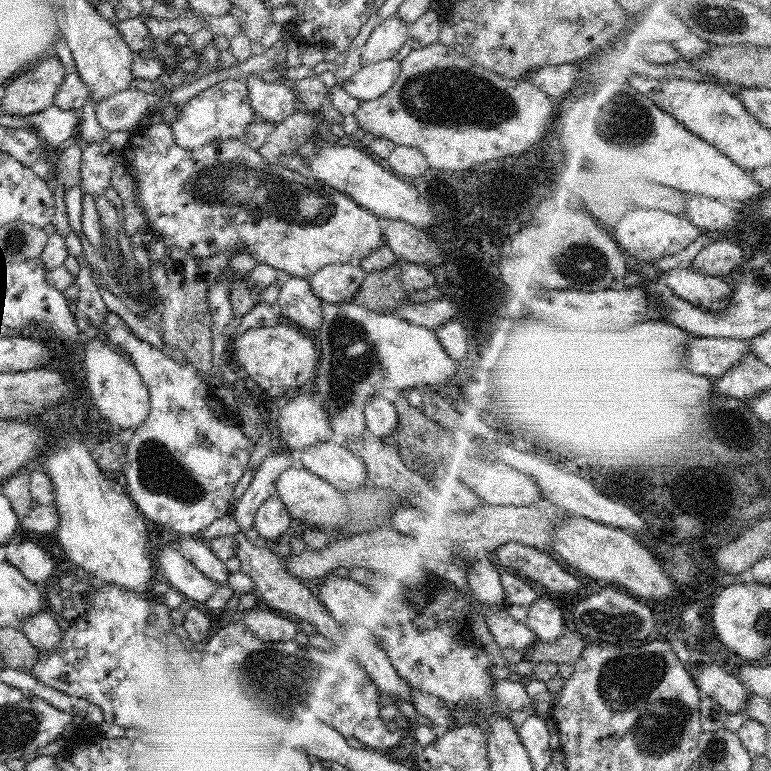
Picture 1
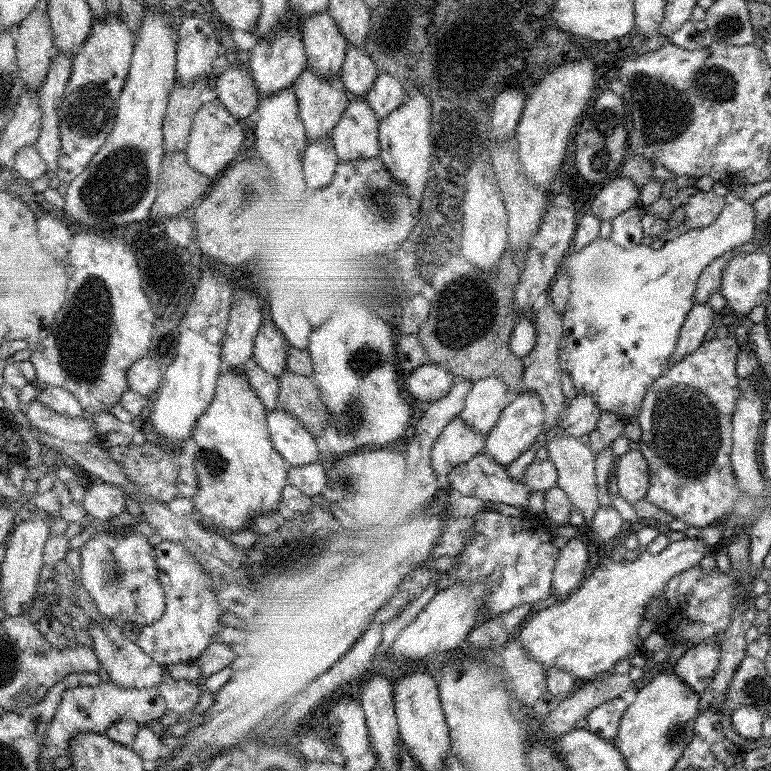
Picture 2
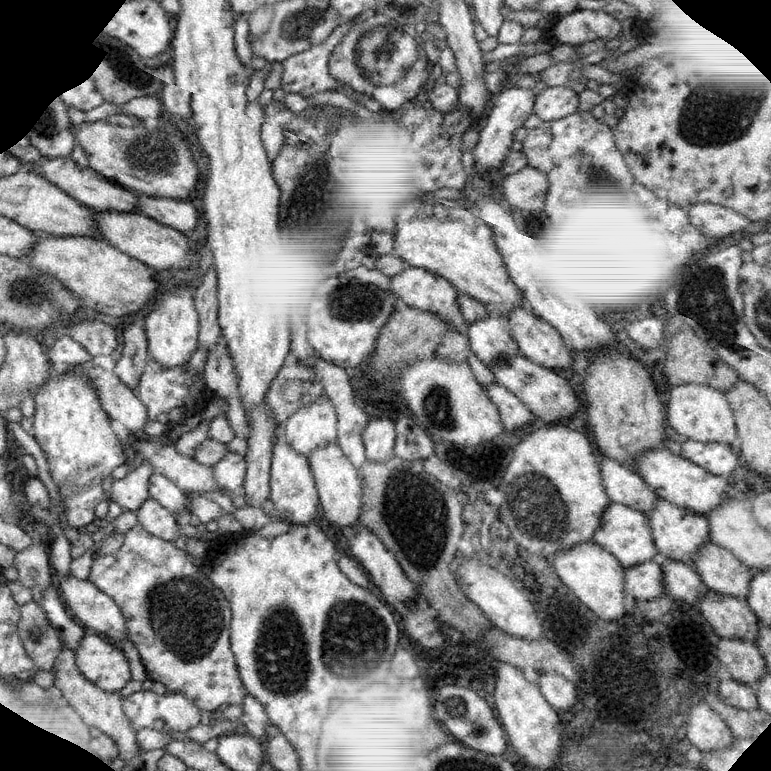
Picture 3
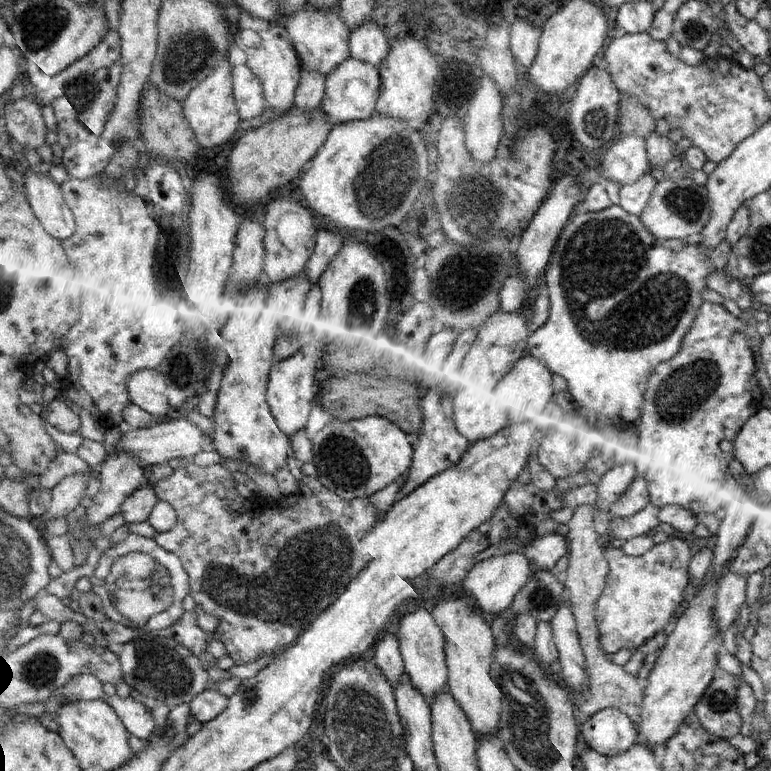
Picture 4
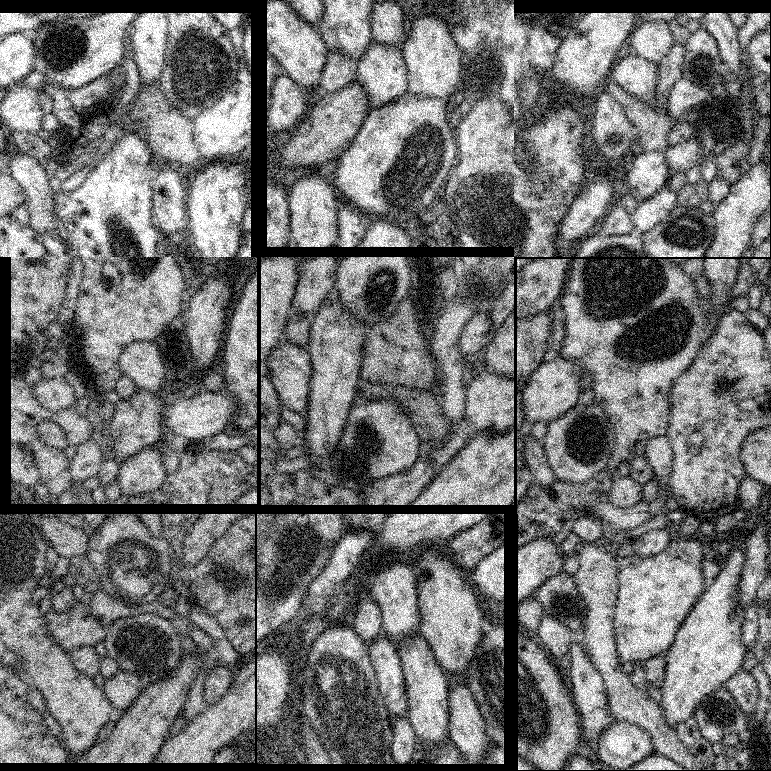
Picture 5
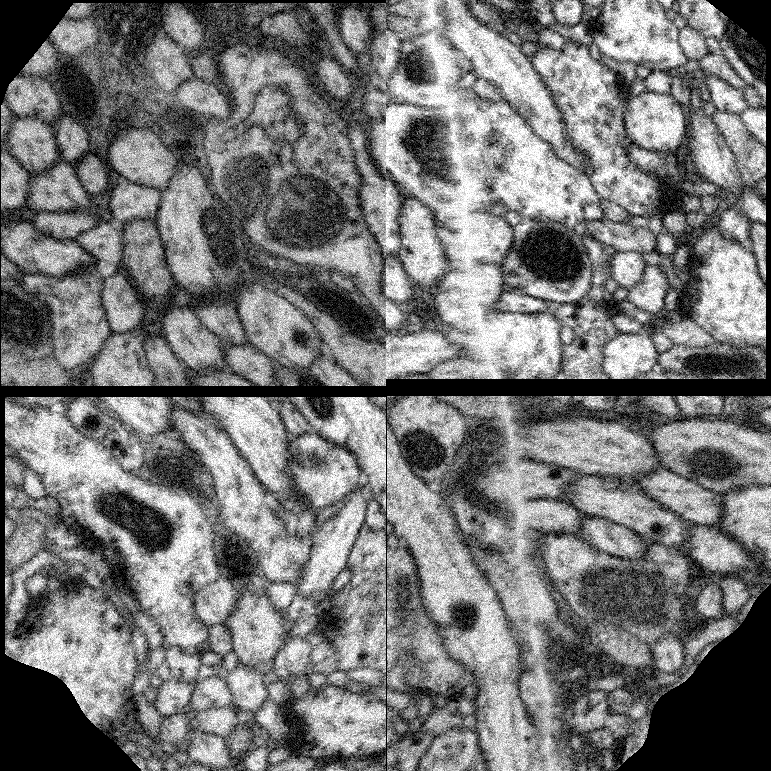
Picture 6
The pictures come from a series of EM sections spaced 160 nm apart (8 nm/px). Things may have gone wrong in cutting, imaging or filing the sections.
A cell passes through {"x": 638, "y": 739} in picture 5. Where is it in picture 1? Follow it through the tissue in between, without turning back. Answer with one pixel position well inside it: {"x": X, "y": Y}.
{"x": 35, "y": 566}

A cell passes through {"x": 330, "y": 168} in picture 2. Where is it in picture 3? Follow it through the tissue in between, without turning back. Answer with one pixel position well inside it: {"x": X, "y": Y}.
{"x": 621, "y": 485}

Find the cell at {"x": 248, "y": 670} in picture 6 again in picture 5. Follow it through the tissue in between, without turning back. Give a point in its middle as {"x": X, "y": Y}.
{"x": 86, "y": 461}

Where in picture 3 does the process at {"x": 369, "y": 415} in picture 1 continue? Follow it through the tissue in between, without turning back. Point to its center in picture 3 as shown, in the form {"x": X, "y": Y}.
{"x": 377, "y": 433}

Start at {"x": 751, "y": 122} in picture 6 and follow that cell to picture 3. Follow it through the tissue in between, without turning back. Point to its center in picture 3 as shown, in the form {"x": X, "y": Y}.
{"x": 96, "y": 706}

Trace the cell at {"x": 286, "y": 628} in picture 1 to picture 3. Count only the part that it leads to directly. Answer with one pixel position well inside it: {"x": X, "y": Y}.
{"x": 155, "y": 520}

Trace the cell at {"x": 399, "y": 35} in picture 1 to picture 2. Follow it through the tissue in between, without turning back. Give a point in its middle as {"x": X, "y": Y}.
{"x": 70, "y": 429}

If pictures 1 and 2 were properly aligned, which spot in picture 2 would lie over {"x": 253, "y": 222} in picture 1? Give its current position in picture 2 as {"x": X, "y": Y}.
{"x": 235, "y": 538}

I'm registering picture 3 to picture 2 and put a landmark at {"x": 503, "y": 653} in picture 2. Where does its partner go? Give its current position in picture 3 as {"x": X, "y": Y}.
{"x": 111, "y": 319}

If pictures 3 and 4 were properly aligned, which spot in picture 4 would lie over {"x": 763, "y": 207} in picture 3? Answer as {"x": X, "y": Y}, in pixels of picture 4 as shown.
{"x": 15, "y": 190}

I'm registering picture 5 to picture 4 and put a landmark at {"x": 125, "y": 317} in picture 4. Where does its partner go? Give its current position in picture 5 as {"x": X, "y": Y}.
{"x": 121, "y": 298}

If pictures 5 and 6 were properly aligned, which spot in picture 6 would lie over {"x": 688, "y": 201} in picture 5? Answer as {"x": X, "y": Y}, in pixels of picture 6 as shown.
{"x": 399, "y": 30}

